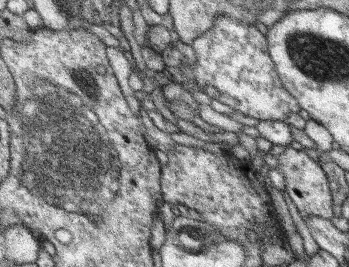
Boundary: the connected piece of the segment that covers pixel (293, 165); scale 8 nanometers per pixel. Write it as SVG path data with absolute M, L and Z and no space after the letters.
M286 146L277 158L276 170L284 177L284 190L288 198L294 203L302 220L308 219L308 215L316 215L330 220L333 216L331 188L318 161L308 157L304 151Z

